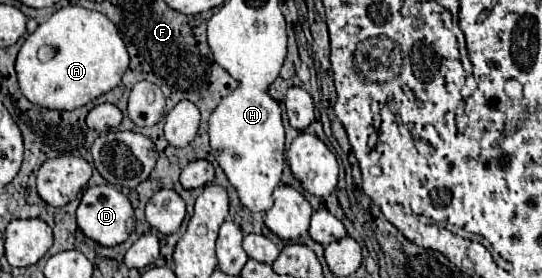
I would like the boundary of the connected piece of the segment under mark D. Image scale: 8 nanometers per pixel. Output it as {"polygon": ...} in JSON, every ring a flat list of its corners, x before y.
{"polygon":[[100,185,100,187,88,187,80,199,78,211,78,229,92,241,100,243,102,247,114,247,128,239,128,235,134,231,136,217,134,209,124,193,120,193,114,185]]}

